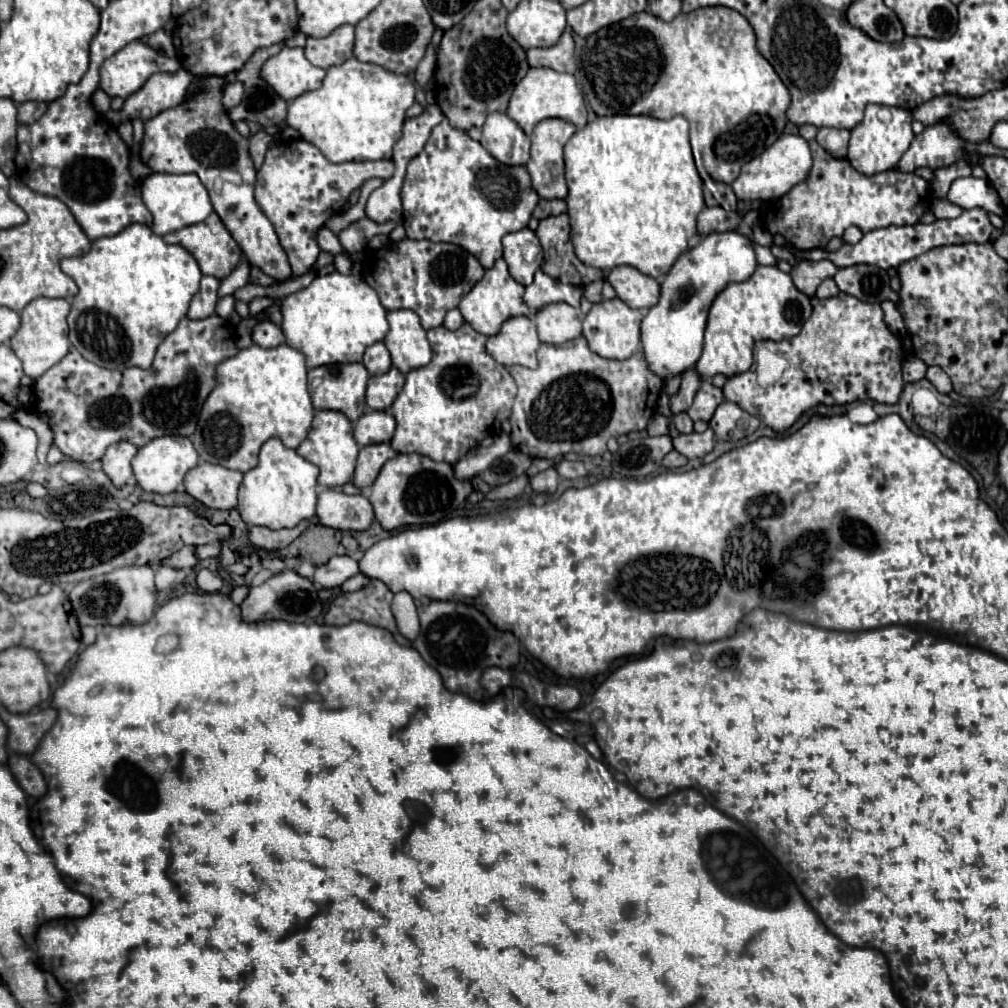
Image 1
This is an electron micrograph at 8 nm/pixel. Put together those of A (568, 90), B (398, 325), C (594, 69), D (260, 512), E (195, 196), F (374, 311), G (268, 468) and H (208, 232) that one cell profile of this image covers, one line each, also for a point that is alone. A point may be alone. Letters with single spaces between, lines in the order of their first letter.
A
B
C
D G
E
F
H

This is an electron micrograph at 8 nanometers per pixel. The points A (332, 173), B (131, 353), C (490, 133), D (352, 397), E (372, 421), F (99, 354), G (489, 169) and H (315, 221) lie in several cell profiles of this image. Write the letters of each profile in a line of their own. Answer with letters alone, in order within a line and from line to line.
A H
B F
C
D
E
G

